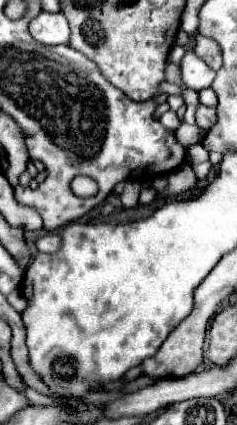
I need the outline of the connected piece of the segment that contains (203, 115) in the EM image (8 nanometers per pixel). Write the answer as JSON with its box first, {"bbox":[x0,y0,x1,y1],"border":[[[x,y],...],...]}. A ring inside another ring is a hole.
{"bbox":[196,106,216,130],"border":[[[198,106],[196,110],[196,124],[202,128],[202,130],[210,130],[216,122],[216,108],[206,108],[206,106]]]}

